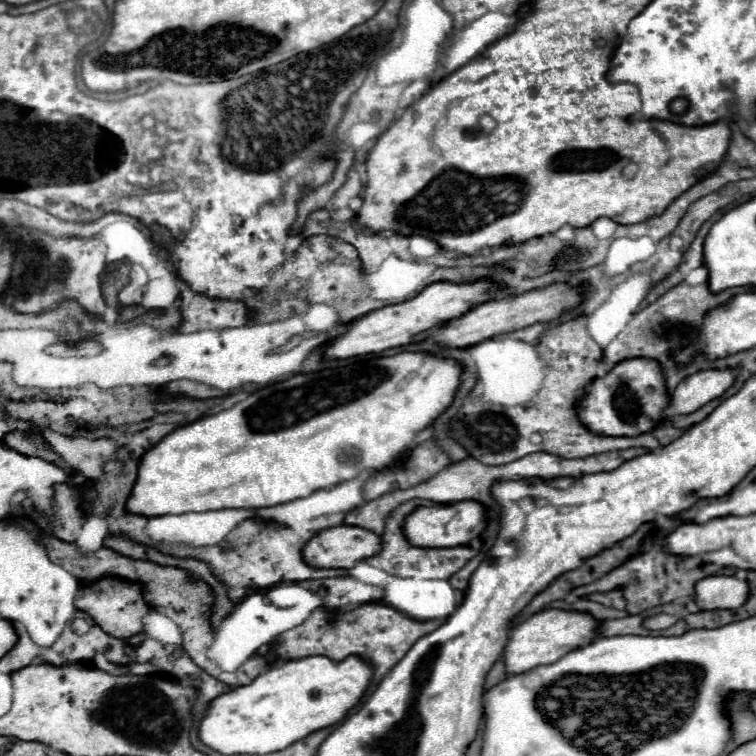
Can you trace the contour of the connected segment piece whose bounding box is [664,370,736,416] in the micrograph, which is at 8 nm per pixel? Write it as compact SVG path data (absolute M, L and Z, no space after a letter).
M702 370L692 376L686 376L674 390L666 416L690 414L696 412L706 402L720 398L734 382L736 370Z

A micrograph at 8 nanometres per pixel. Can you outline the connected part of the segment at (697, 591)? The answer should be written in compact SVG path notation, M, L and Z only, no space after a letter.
M708 576L694 584L694 602L700 610L740 608L748 598L748 584L736 576Z

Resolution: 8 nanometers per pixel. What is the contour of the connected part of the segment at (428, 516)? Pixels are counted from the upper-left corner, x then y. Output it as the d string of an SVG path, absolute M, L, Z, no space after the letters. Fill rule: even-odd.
M456 502L448 506L420 506L414 512L410 512L404 520L404 536L412 546L422 548L450 548L450 546L462 546L468 544L468 540L476 538L486 526L486 514L484 506L478 506L478 502Z

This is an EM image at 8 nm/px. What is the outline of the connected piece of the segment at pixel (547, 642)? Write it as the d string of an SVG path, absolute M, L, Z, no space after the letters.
M548 608L548 610L540 610L532 614L524 622L518 622L510 628L510 636L502 652L506 674L514 676L542 664L552 664L558 658L562 658L562 654L568 654L570 650L576 650L578 646L590 644L594 640L594 626L598 626L598 620L586 612Z

